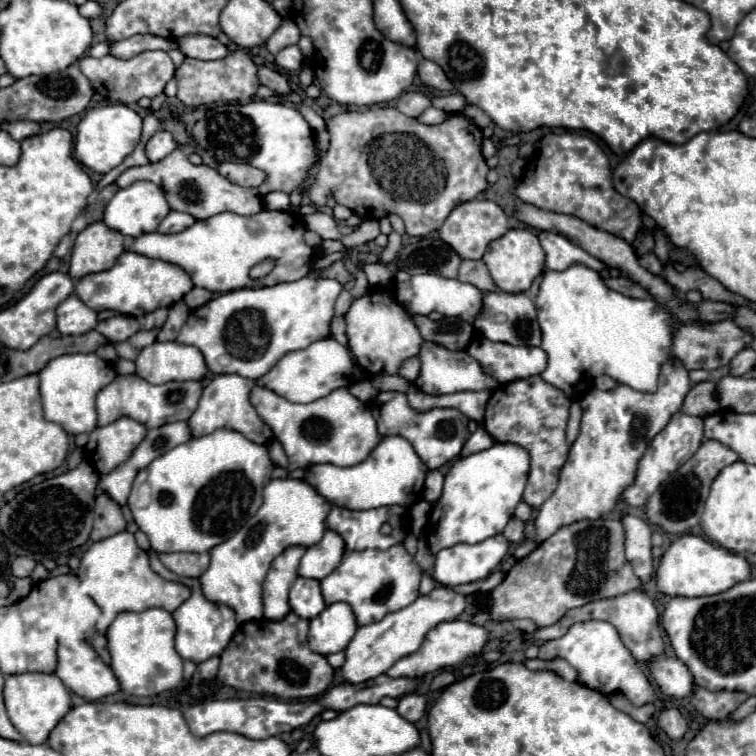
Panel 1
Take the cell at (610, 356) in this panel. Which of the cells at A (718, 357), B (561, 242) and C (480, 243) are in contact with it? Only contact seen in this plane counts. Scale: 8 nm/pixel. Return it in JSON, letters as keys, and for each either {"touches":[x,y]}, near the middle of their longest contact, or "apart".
{"A":{"touches":[672,340]},"B":{"touches":[573,265]},"C":"apart"}

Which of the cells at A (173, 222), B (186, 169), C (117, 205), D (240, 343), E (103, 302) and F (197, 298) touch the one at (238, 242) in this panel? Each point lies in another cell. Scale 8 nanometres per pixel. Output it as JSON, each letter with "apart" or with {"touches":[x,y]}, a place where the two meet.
{"A":{"touches":[175,233]},"B":{"touches":[230,211]},"C":{"touches":[142,234]},"D":{"touches":[261,287]},"E":{"touches":[164,260]},"F":{"touches":[205,288]}}

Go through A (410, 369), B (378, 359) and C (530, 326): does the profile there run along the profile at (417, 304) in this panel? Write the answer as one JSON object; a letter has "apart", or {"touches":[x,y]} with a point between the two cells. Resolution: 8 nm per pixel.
{"A":"apart","B":{"touches":[400,303]},"C":{"touches":[481,308]}}

